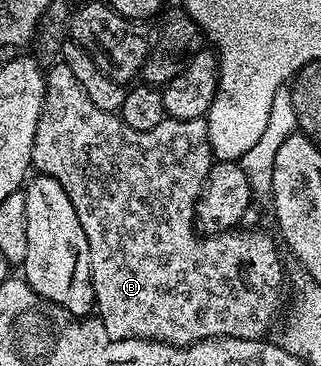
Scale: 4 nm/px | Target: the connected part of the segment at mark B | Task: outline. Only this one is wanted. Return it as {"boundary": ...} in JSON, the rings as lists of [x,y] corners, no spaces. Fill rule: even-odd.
{"boundary":[[[56,63],[50,66],[46,78],[47,99],[43,104],[39,130],[33,143],[31,164],[42,176],[57,179],[61,183],[61,187],[65,187],[65,195],[69,195],[69,203],[73,203],[73,211],[77,211],[81,231],[85,231],[85,239],[89,239],[89,259],[91,260],[91,278],[93,279],[97,317],[103,322],[109,335],[114,340],[140,337],[150,341],[164,341],[170,345],[195,345],[199,341],[214,337],[232,337],[250,341],[266,338],[270,334],[267,332],[274,327],[275,320],[278,319],[279,312],[283,309],[283,292],[286,289],[288,292],[289,289],[289,273],[286,268],[283,270],[283,257],[279,254],[280,246],[274,236],[271,238],[267,233],[258,233],[255,229],[243,229],[244,227],[207,236],[197,232],[195,208],[213,164],[206,120],[201,117],[197,119],[167,117],[161,123],[157,123],[157,127],[153,127],[153,131],[133,131],[133,127],[125,124],[118,113],[101,111],[101,107],[96,107],[89,100],[89,95],[85,95],[85,87],[81,87],[81,82],[73,75],[73,71],[69,71],[67,65]]]}

